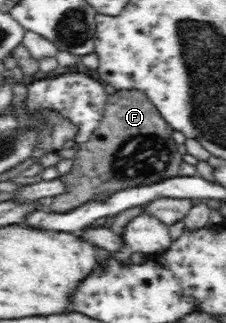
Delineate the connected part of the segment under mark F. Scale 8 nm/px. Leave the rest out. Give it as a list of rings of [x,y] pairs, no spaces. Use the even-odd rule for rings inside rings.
[[[126,90],[124,96],[111,96],[104,104],[102,118],[92,136],[86,142],[78,143],[71,170],[57,177],[66,188],[64,194],[52,196],[46,210],[68,212],[95,200],[98,193],[114,194],[178,176],[183,154],[178,152],[172,132],[172,127],[142,91]]]

